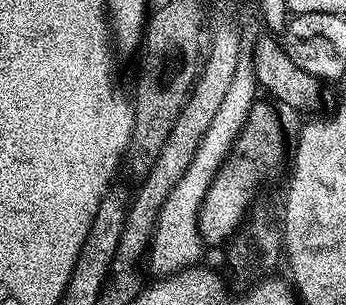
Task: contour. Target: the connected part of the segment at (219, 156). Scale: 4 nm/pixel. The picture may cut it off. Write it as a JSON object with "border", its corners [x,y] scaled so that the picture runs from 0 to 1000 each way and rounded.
{"border":[[[697,184],[688,197],[688,223],[676,236],[676,275],[665,275],[653,302],[653,331],[642,354],[618,377],[618,397],[595,433],[584,472],[572,472],[572,498],[561,498],[561,525],[549,551],[514,590],[514,603],[480,643],[480,669],[468,669],[462,718],[451,738],[451,757],[439,764],[439,800],[434,810],[434,859],[439,846],[442,902],[471,905],[480,898],[512,898],[540,872],[564,872],[581,856],[595,797],[578,761],[578,675],[590,666],[590,646],[624,570],[636,561],[636,541],[659,518],[685,446],[717,390],[717,357],[746,321],[746,279],[731,230],[731,193]]]}

